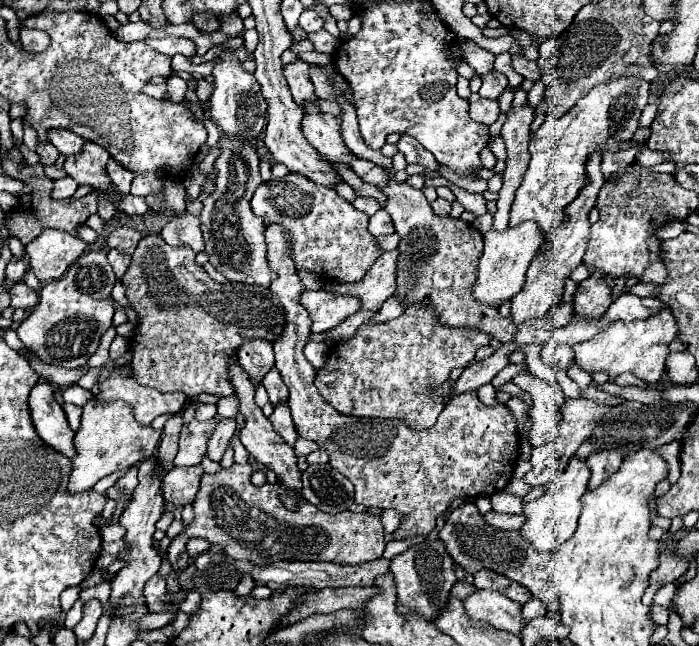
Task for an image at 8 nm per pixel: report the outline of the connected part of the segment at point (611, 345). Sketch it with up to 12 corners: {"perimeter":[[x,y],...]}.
{"perimeter":[[670,308],[608,324],[576,344],[586,372],[664,374],[678,324]]}

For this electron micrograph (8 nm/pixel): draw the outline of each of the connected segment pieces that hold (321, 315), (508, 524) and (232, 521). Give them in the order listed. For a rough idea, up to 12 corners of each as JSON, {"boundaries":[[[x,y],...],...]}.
{"boundaries":[[[308,290],[312,332],[326,332],[362,308],[358,296]],[[484,514],[484,520],[500,530],[520,530],[524,514]],[[250,464],[202,476],[194,520],[167,550],[194,576],[190,538],[236,560],[364,564],[382,558],[378,516],[320,512]]]}

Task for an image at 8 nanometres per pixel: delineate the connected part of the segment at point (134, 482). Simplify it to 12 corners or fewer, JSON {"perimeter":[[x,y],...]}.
{"perimeter":[[132,466],[114,487],[132,494],[138,485],[138,467]]}

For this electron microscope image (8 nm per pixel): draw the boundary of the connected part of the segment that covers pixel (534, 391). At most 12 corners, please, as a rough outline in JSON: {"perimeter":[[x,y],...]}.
{"perimeter":[[528,370],[512,380],[532,398],[530,444],[540,446],[560,426],[564,394]]}

